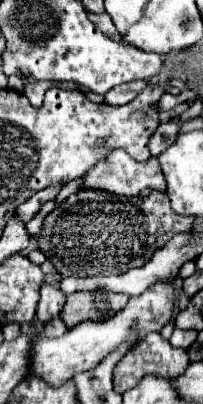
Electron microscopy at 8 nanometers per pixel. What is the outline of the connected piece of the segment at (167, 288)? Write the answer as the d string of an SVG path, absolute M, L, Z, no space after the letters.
M175 277L171 281L159 281L159 285L151 285L143 295L131 297L125 309L121 309L115 317L107 321L85 321L83 325L75 325L73 329L67 329L65 335L57 339L49 339L45 335L35 337L33 341L33 361L31 361L31 373L43 377L49 385L63 385L67 383L75 373L95 369L111 349L119 349L127 337L131 337L131 329L139 329L139 341L151 331L161 331L169 319L173 317L175 309Z

